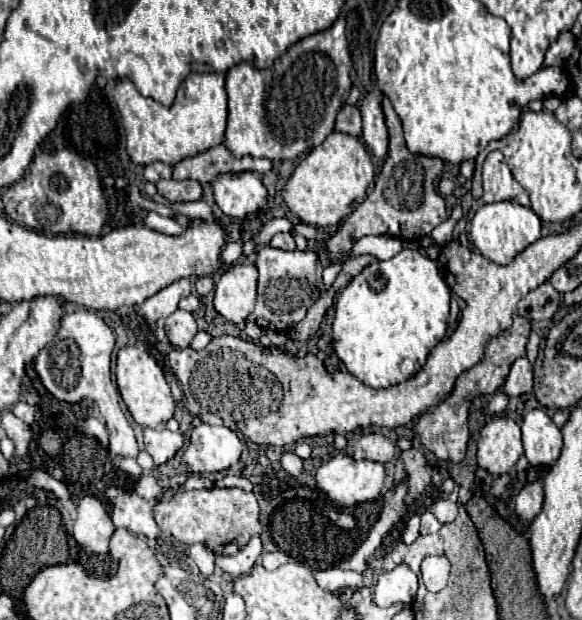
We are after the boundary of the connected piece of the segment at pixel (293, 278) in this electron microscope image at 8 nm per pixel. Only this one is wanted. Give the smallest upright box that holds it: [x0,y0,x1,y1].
[250,247,323,333]

